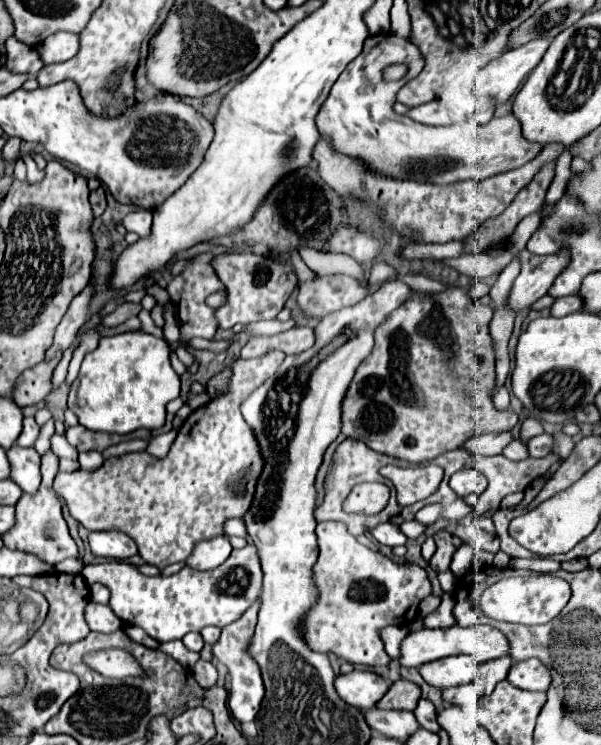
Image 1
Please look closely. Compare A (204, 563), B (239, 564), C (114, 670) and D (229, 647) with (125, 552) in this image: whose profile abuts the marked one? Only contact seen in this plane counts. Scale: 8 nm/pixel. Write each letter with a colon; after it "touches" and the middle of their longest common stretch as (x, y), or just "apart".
A: apart
B: touches (119, 560)
C: apart
D: apart

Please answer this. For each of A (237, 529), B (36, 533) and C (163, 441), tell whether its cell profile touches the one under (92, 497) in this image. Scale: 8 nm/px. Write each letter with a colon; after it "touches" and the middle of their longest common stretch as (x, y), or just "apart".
A: touches (228, 519)
B: touches (52, 485)
C: touches (166, 453)

